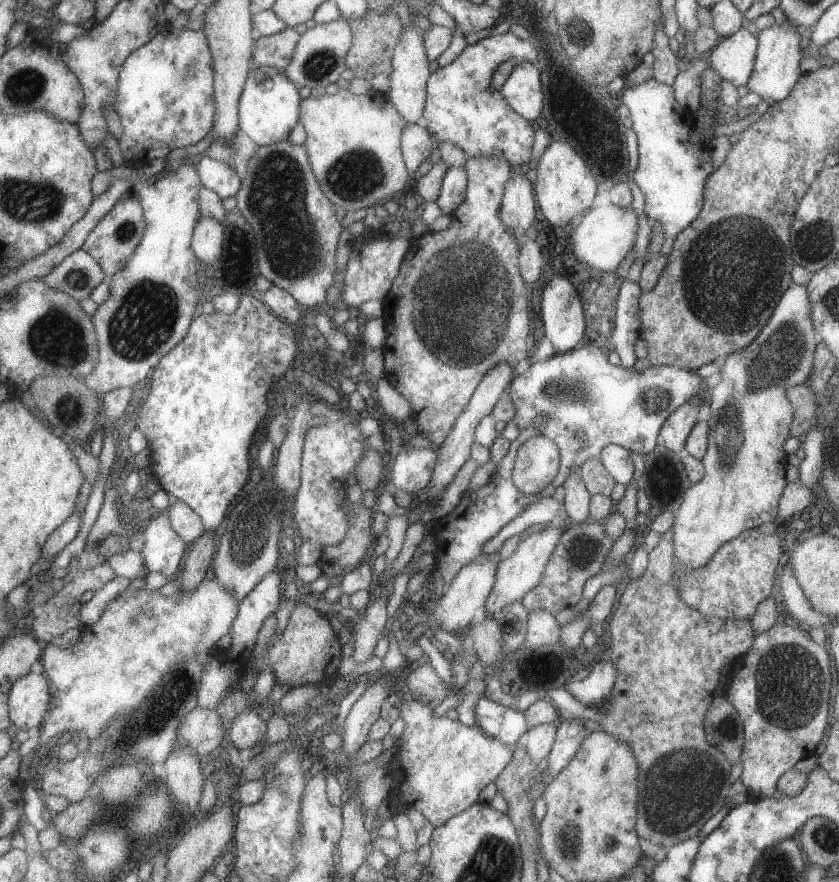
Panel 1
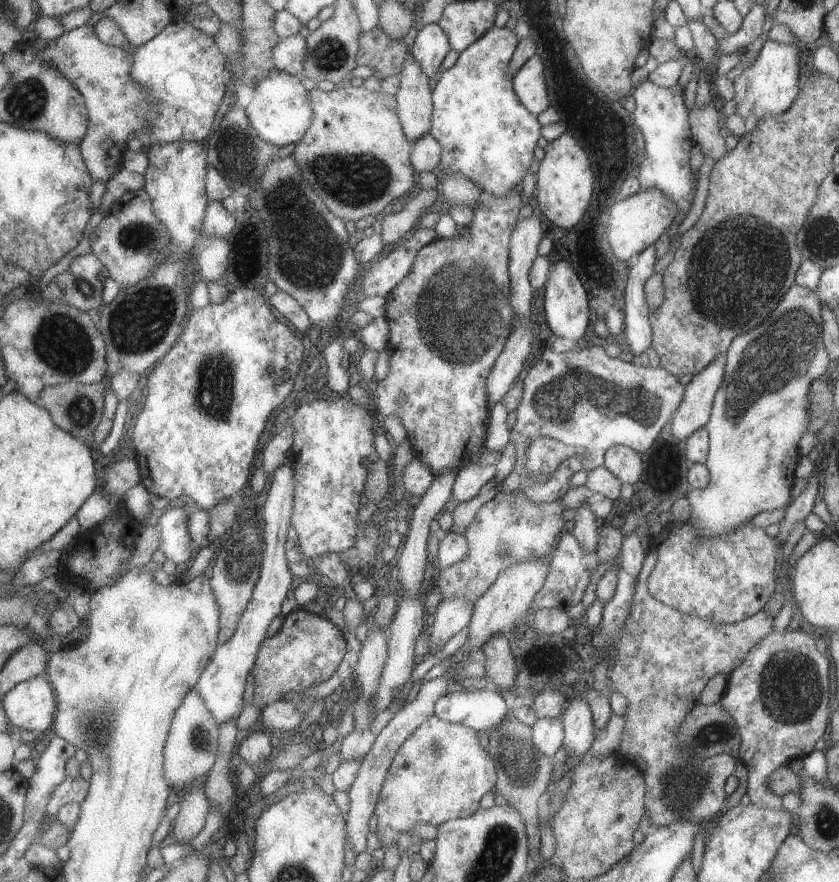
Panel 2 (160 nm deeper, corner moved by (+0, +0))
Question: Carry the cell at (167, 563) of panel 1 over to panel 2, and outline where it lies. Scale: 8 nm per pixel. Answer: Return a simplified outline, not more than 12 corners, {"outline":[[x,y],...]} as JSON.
{"outline":[[173,504],[163,513],[162,543],[168,560],[191,560],[195,544],[187,506]]}

